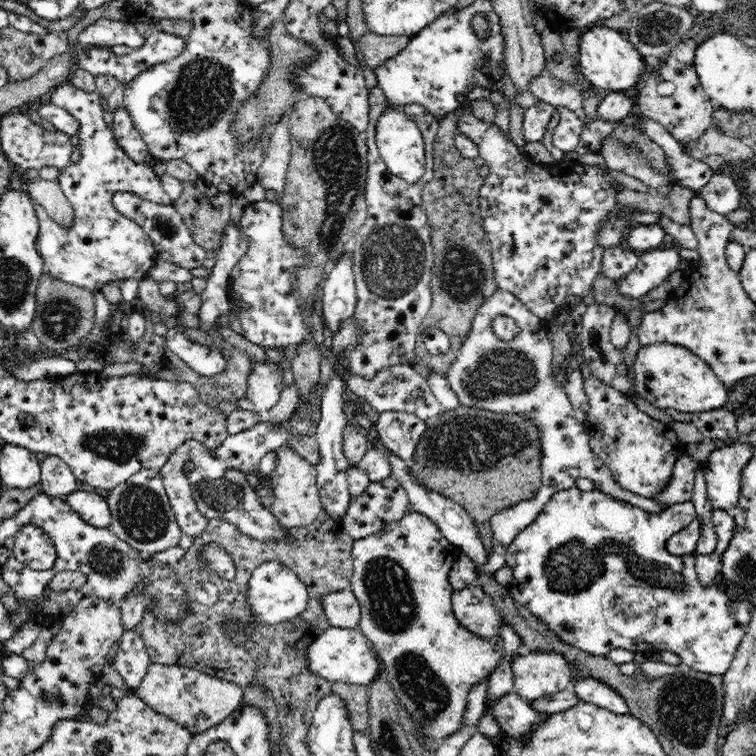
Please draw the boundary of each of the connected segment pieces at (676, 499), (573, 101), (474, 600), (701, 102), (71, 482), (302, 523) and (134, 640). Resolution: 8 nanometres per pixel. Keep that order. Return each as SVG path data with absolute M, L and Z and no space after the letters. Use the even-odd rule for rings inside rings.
M688 454L682 455L676 462L670 484L656 498L662 506L672 506L690 502L694 490L694 470L699 466Z
M547 72L534 77L534 80L528 83L527 91L539 101L546 101L554 107L561 106L573 110L584 126L588 126L592 121L588 120L584 113L581 91L574 89L572 84L554 78Z
M478 585L466 586L456 590L451 596L455 617L459 619L469 631L492 638L500 634L501 615L494 606L489 594Z
M684 38L678 46L673 48L666 63L644 77L642 85L634 95L636 111L664 126L682 144L684 153L687 153L685 142L695 141L705 130L713 126L713 112L715 111L695 71L696 47L694 39ZM659 82L672 82L674 84L672 94L668 96L659 94Z
M48 455L40 464L40 492L62 498L67 497L76 490L77 478L71 468L64 461L60 460L60 457Z
M288 444L277 448L275 453L277 463L270 474L271 490L274 492L270 511L286 529L309 528L316 517L323 512L320 493L316 486L316 469Z
M125 629L113 663L118 676L126 681L128 689L135 690L140 686L153 662L149 660L139 630Z

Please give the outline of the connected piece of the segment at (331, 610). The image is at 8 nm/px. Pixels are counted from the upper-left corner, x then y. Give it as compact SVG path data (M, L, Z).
M350 589L328 594L323 601L323 609L332 627L358 629L361 608L355 594Z

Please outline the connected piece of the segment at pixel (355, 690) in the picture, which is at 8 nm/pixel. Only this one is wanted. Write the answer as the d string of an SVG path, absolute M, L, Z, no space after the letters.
M334 682L331 683L331 692L344 701L345 712L348 712L349 724L352 724L354 733L364 734L368 731L369 686Z

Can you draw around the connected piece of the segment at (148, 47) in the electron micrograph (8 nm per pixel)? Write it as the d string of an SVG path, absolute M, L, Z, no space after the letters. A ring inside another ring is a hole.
M153 32L140 48L132 49L130 54L118 56L110 48L92 48L87 51L79 50L75 58L75 66L87 70L93 77L110 75L122 83L128 83L143 70L159 63L168 63L180 55L185 45L185 39L167 32Z

